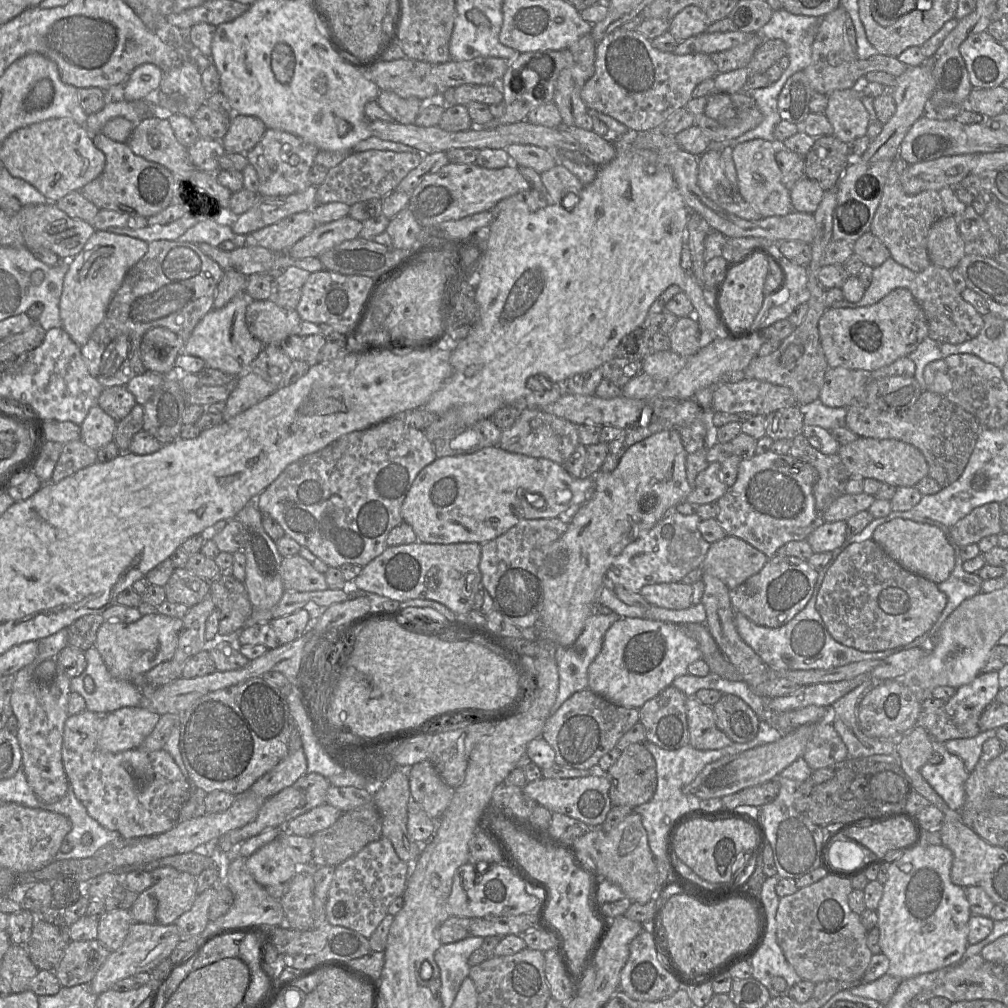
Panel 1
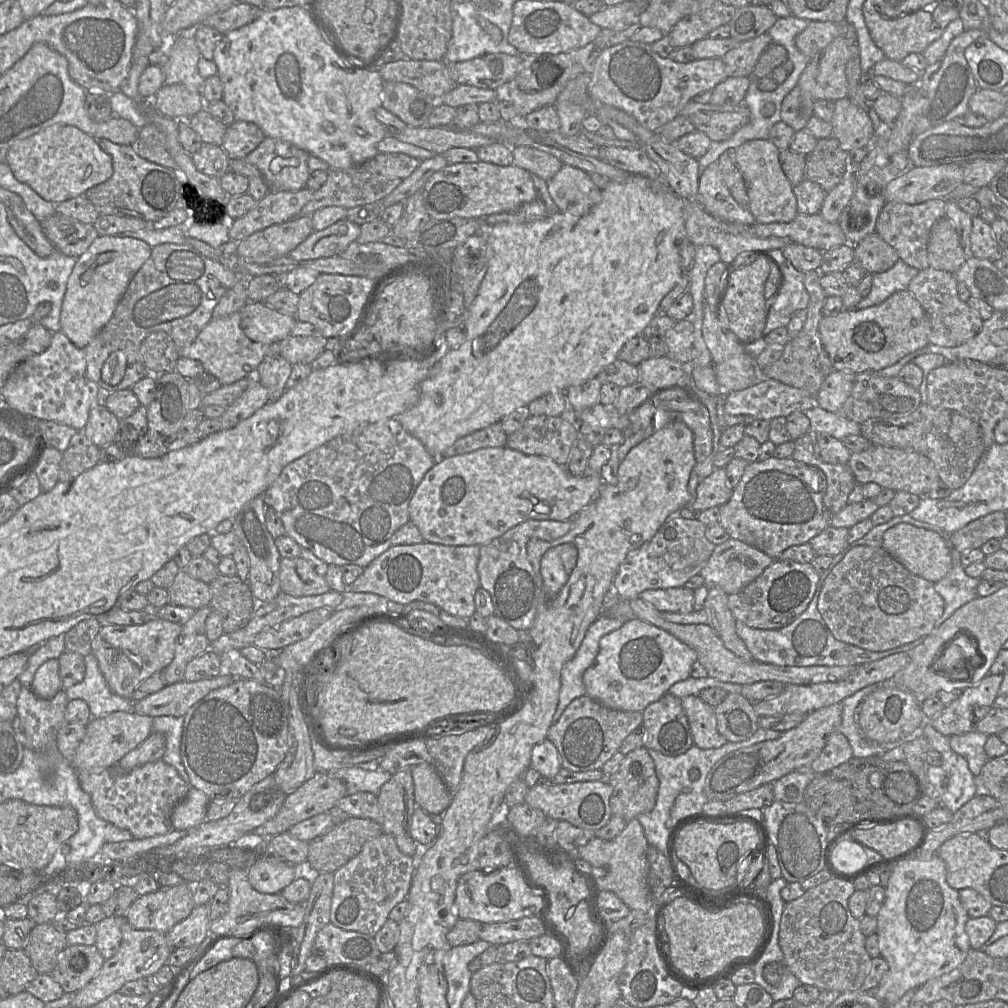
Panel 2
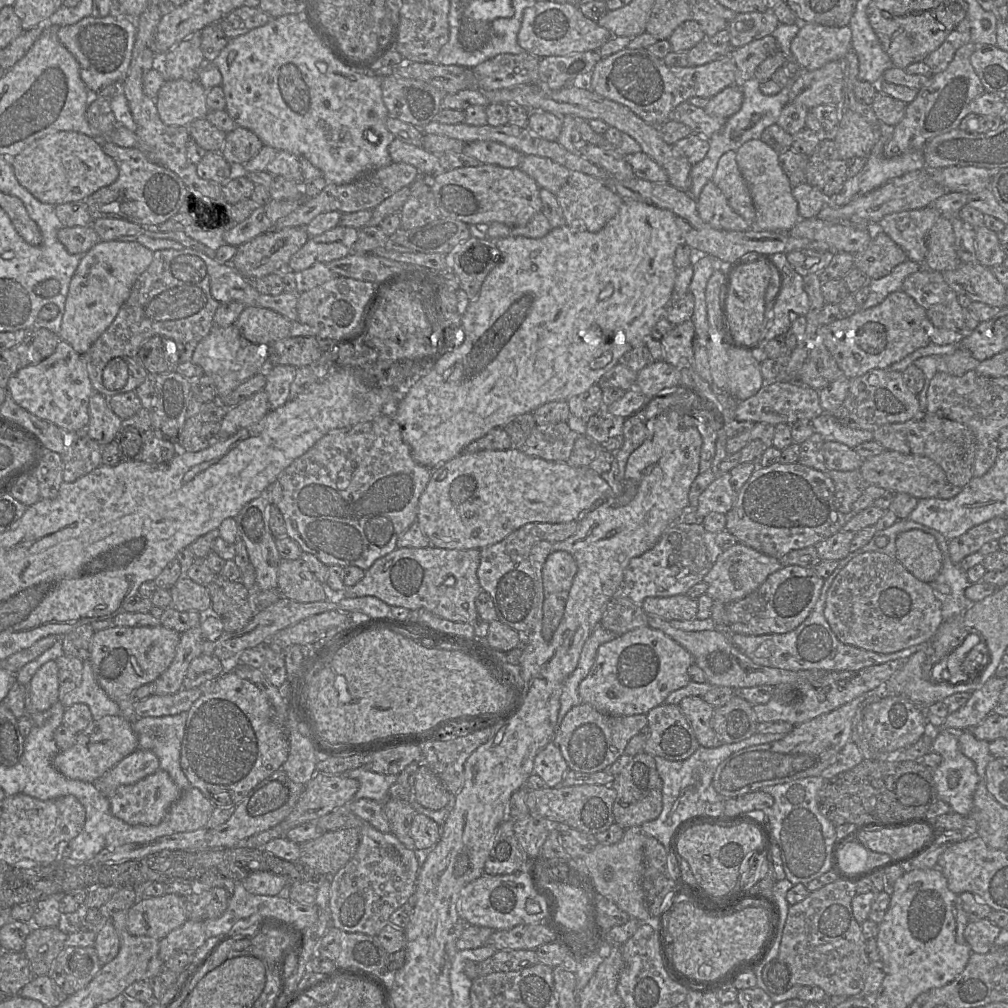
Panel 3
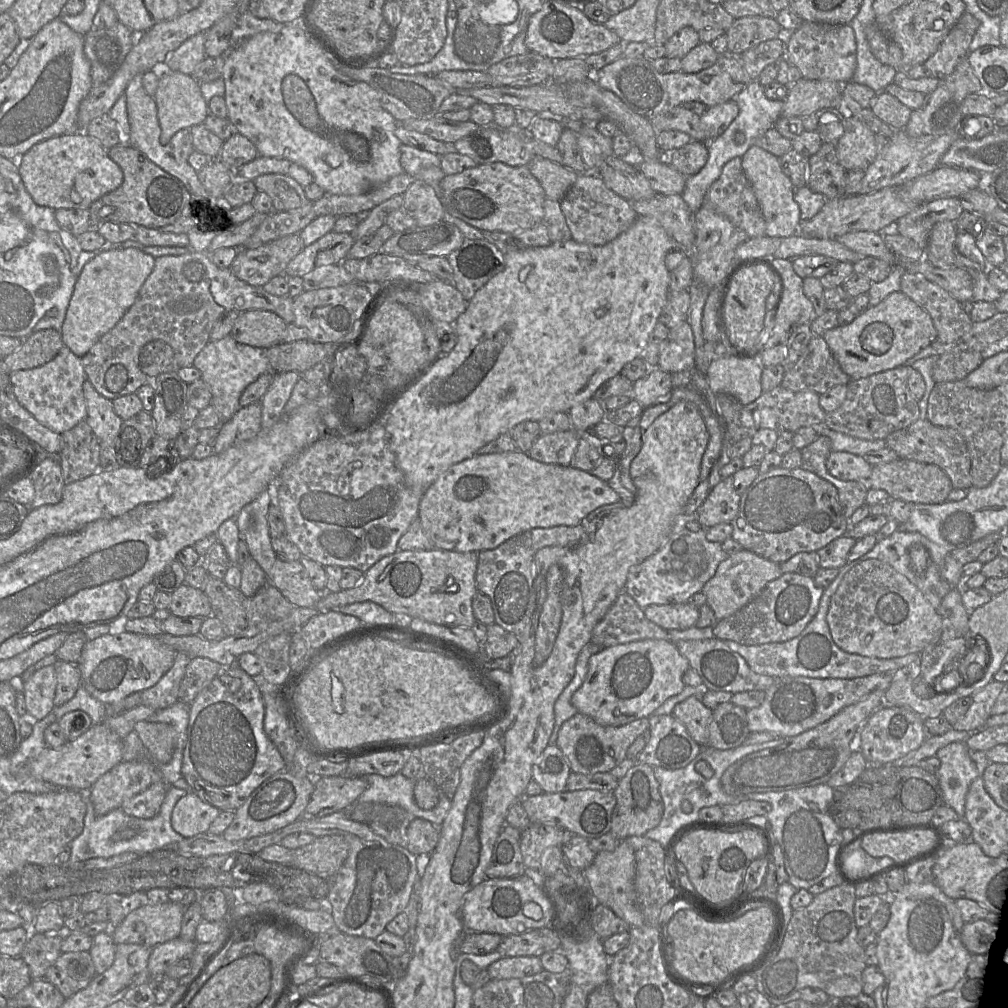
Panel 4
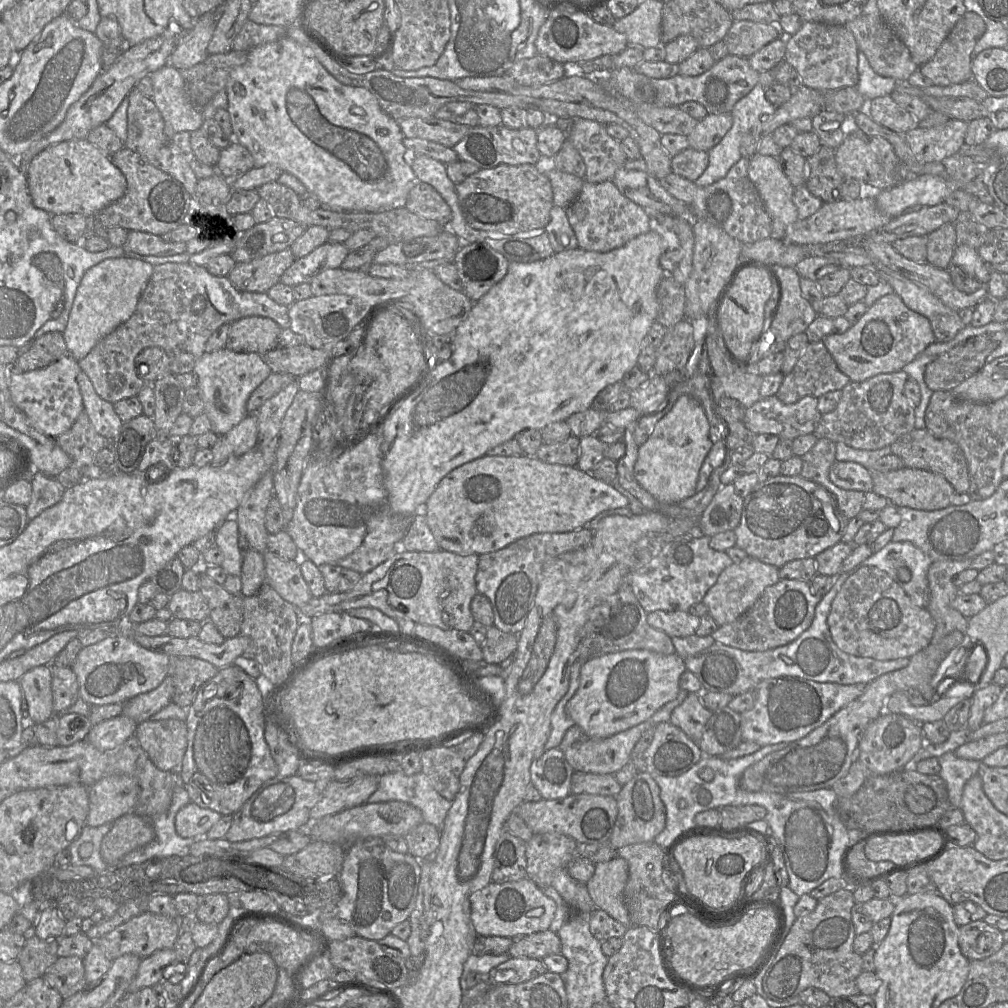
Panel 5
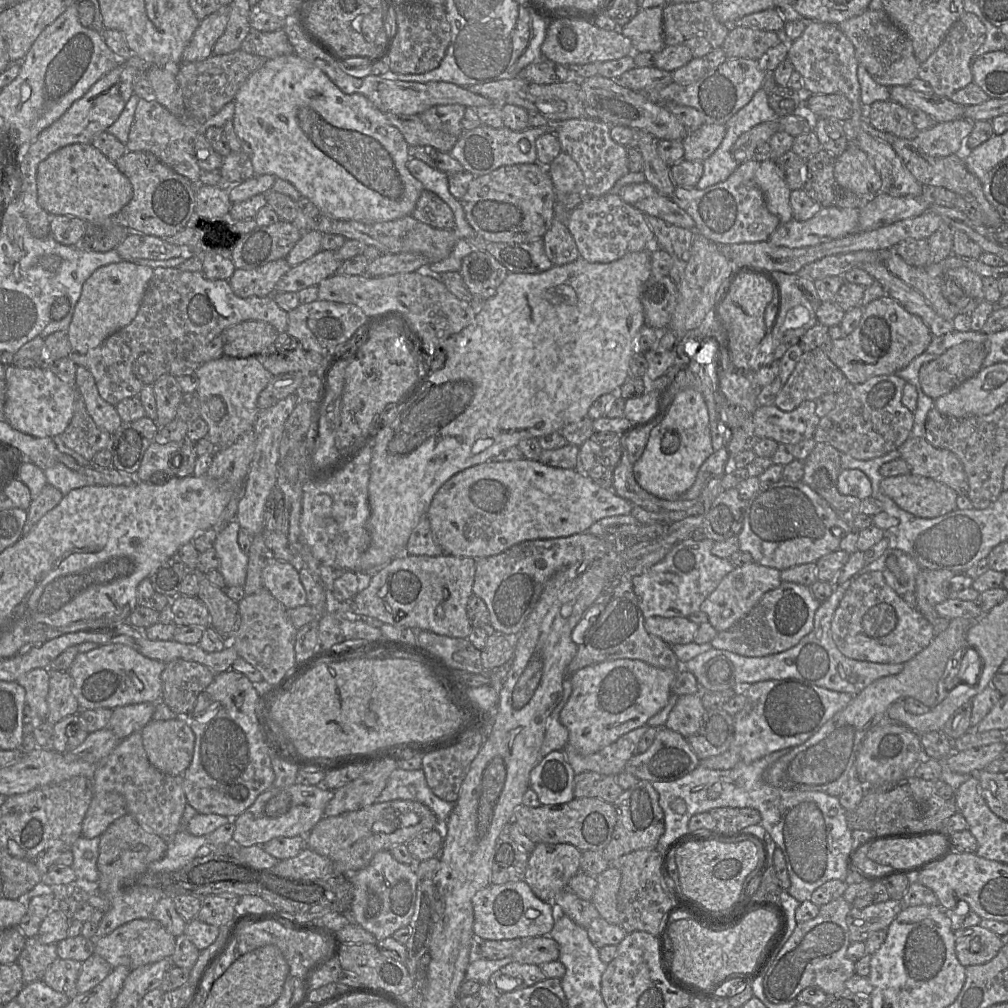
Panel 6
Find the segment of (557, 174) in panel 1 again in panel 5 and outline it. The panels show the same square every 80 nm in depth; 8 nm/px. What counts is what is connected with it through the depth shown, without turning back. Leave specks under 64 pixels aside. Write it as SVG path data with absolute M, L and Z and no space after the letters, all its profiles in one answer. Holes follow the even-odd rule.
M584 180L581 192L566 208L566 213L578 247L587 251L611 251L654 228L651 216L643 207L622 195L612 180L598 183Z

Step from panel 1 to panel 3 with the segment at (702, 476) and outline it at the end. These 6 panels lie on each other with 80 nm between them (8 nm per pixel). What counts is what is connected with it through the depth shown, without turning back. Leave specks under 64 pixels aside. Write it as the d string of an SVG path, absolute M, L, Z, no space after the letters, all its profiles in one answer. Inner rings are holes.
M720 472L699 497L696 513L704 518L711 512L726 514L735 504L738 492L732 488L729 472Z

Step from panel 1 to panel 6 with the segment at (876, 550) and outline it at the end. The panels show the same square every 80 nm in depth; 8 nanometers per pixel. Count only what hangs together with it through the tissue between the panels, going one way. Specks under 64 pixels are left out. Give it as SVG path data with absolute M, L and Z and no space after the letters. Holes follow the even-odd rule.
M880 571L866 572L850 584L835 610L831 632L844 656L873 663L905 664L926 648L935 636L931 623L887 584Z

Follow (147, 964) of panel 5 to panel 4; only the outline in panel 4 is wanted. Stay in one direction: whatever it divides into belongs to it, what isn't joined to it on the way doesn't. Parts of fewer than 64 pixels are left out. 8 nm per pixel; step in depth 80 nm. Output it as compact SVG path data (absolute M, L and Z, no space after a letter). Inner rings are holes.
M178 937L156 945L152 948L148 961L150 979L166 976L167 968L183 958L190 958L197 944L197 941L185 941Z

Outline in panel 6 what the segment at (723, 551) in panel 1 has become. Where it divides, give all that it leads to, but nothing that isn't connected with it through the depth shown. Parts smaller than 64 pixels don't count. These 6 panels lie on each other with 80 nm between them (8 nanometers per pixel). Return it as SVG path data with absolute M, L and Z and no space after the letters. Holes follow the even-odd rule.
M755 561L735 567L717 588L702 602L700 610L708 615L710 624L718 631L724 631L746 616L768 591L782 583L781 571L763 566Z

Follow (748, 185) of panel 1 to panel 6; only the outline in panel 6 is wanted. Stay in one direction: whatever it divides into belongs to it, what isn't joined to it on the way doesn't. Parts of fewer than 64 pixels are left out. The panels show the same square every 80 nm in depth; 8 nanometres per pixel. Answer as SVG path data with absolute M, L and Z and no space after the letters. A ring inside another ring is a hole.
M775 160L761 162L755 173L755 180L763 193L768 210L779 218L781 224L791 221L793 219L790 205L791 190Z

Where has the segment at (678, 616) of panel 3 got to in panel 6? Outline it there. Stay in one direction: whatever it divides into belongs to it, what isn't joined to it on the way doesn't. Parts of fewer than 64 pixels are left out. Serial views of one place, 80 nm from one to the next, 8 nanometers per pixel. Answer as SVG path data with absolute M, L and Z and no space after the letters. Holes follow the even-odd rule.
M651 616L645 619L645 628L669 645L675 645L693 642L699 625L688 617Z

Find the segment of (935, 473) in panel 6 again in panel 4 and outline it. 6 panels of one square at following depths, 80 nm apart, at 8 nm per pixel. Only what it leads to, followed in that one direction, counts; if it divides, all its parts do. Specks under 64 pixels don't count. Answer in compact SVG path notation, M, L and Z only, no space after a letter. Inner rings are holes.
M919 418L910 426L892 432L885 438L885 442L899 458L938 466L950 478L954 488L969 489L971 487L970 454L964 438L955 429L936 426L927 418Z

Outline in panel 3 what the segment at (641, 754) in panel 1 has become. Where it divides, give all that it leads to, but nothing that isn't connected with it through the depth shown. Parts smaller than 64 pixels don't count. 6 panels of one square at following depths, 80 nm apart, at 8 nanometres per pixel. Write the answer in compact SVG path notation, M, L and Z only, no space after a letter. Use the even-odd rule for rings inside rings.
M641 751L631 758L623 770L614 776L611 784L616 792L613 804L614 822L624 829L641 826L643 823L656 819L662 811L662 786L655 758Z

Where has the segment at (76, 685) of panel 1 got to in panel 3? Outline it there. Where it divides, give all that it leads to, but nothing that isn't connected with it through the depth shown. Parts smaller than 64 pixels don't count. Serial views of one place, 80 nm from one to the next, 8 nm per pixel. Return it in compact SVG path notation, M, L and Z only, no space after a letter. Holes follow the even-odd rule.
M89 659L83 661L83 674L79 686L59 700L67 708L76 703L86 704L94 720L105 716L120 715L118 704L99 686Z

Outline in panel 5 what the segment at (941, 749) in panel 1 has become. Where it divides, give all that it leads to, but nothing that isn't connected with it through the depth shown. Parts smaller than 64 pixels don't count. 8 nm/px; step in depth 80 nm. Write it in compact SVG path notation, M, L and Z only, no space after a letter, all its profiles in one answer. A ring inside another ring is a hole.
M947 752L938 757L938 762L939 776L946 783L951 806L960 809L964 785L979 774L981 761L959 758L955 752Z

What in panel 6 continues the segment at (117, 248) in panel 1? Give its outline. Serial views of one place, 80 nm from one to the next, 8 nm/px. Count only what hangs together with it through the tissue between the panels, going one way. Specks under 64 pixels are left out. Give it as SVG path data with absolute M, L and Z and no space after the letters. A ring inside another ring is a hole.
M127 260L97 268L82 286L67 330L73 352L86 354L107 337L127 326L139 310L152 275L153 268Z

